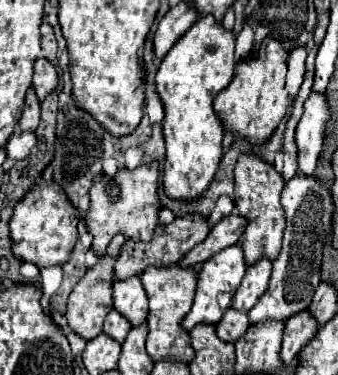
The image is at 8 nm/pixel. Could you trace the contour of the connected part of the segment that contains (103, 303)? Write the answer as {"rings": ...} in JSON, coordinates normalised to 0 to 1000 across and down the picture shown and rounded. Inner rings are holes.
{"rings":[[[311,677],[293,688],[293,699],[257,720],[257,731],[234,747],[234,757],[216,768],[210,789],[204,789],[204,811],[198,811],[198,859],[204,869],[240,891],[251,907],[269,907],[281,901],[287,891],[305,885],[305,853],[317,843],[317,832],[334,821],[328,800],[328,768],[334,768],[334,741],[340,741],[340,725],[334,725],[334,704],[340,704],[340,688],[346,683],[328,683],[328,677]]]}

